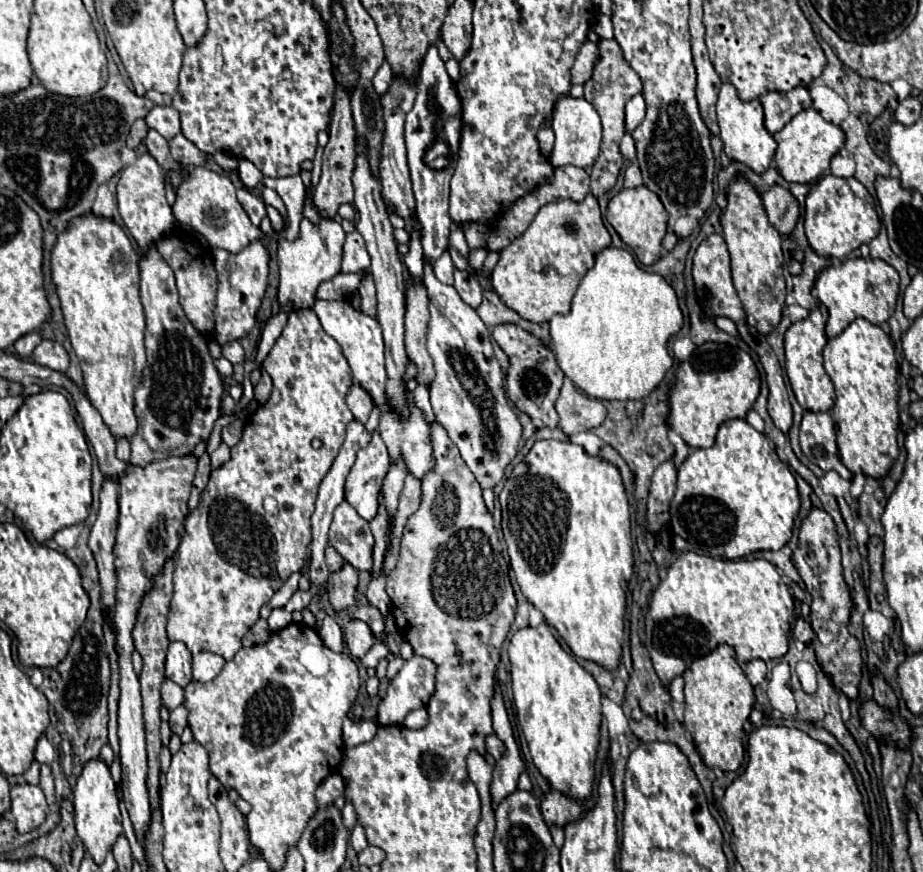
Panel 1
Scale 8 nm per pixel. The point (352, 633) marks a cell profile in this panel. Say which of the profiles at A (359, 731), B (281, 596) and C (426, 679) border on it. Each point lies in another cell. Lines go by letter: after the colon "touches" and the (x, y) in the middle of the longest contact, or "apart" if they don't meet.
A: apart
B: apart
C: apart

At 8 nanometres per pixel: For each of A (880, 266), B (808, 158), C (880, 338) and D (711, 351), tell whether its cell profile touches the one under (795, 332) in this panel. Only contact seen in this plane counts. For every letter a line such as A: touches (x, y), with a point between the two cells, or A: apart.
A: touches (824, 329)
B: apart
C: touches (828, 375)
D: apart

